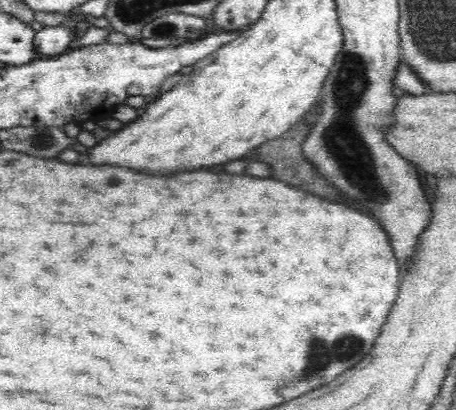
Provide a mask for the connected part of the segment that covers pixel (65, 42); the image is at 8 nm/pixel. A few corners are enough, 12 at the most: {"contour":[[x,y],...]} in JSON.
{"contour":[[45,26],[35,33],[40,57],[70,51],[76,38],[65,26]]}

